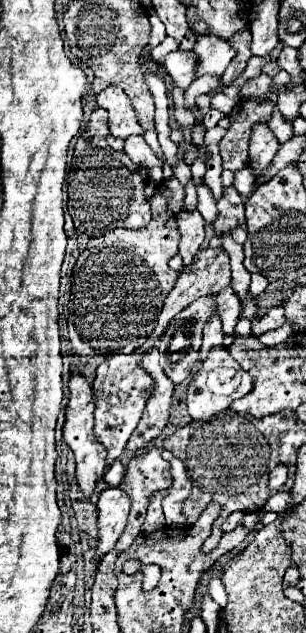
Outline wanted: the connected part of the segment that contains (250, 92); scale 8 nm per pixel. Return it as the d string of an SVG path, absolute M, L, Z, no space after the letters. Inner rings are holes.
M262 73L260 76L255 77L245 83L244 87L240 90L241 97L263 97L267 96L272 101L276 102L278 95L285 91L289 85L285 85L279 89L273 89L272 87L273 78Z

